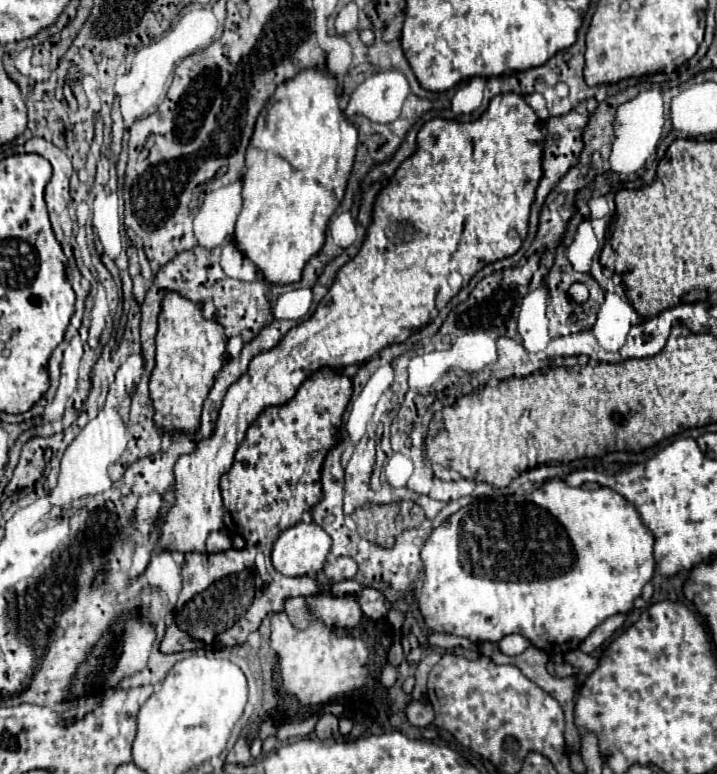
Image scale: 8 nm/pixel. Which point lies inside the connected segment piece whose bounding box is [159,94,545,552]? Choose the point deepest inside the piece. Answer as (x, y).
(462, 201)

